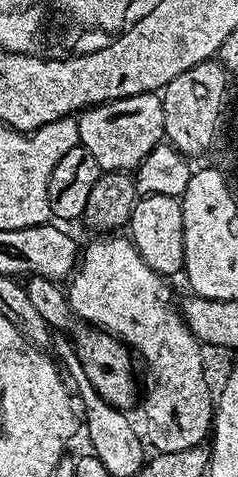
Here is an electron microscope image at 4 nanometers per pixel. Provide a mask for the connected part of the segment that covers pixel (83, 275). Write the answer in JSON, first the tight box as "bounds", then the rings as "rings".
{"bounds":[67,234,215,452],"rings":[[[109,234],[109,235],[106,235],[104,238],[93,238],[93,239],[97,239],[97,240],[91,241],[90,244],[86,246],[86,248],[84,245],[83,251],[80,253],[80,256],[79,256],[79,263],[76,265],[75,271],[72,273],[72,275],[68,277],[67,285],[69,284],[69,288],[67,287],[67,297],[69,299],[69,308],[71,309],[71,311],[73,311],[73,315],[74,317],[76,317],[78,321],[84,322],[94,328],[100,328],[101,331],[103,332],[111,333],[112,336],[114,336],[117,340],[121,341],[122,344],[132,349],[132,351],[136,353],[136,355],[139,357],[139,360],[140,360],[139,355],[141,355],[141,360],[143,363],[145,363],[145,380],[143,376],[143,404],[145,400],[145,430],[143,428],[143,436],[144,436],[144,439],[147,441],[148,447],[150,449],[152,449],[151,447],[153,447],[153,450],[156,450],[157,452],[174,452],[175,450],[187,450],[191,446],[199,446],[200,444],[205,444],[206,441],[210,439],[211,429],[213,427],[213,410],[215,407],[215,396],[212,391],[209,393],[209,380],[207,377],[205,377],[205,360],[203,357],[201,357],[201,351],[203,351],[203,345],[201,341],[195,339],[195,337],[191,334],[191,330],[189,329],[188,326],[185,325],[185,318],[184,316],[181,315],[180,311],[178,311],[178,309],[174,307],[174,305],[173,305],[173,308],[171,305],[169,305],[169,303],[171,303],[173,300],[173,292],[171,289],[169,289],[170,281],[166,279],[166,277],[160,276],[160,274],[157,273],[155,270],[151,270],[151,266],[147,266],[147,262],[143,262],[143,258],[137,252],[137,248],[133,244],[133,241],[126,238],[124,235]]]}

